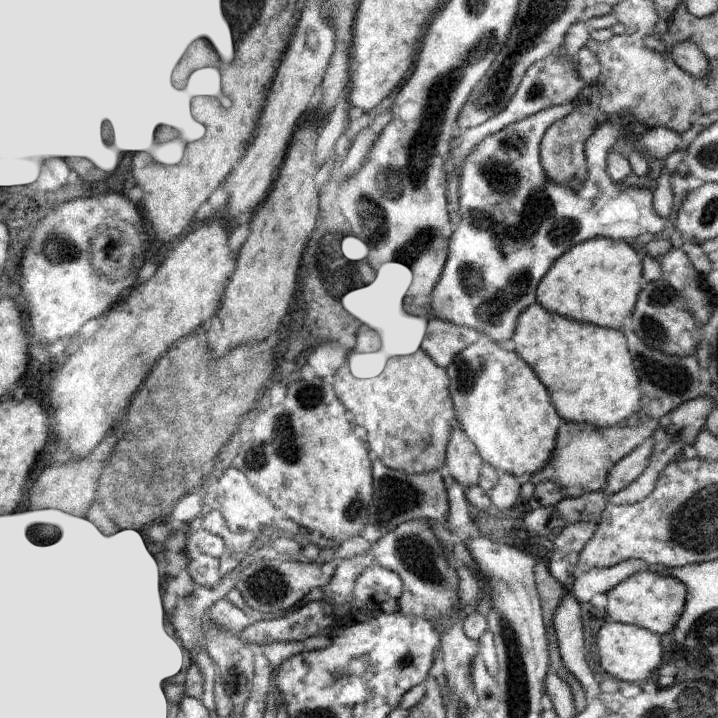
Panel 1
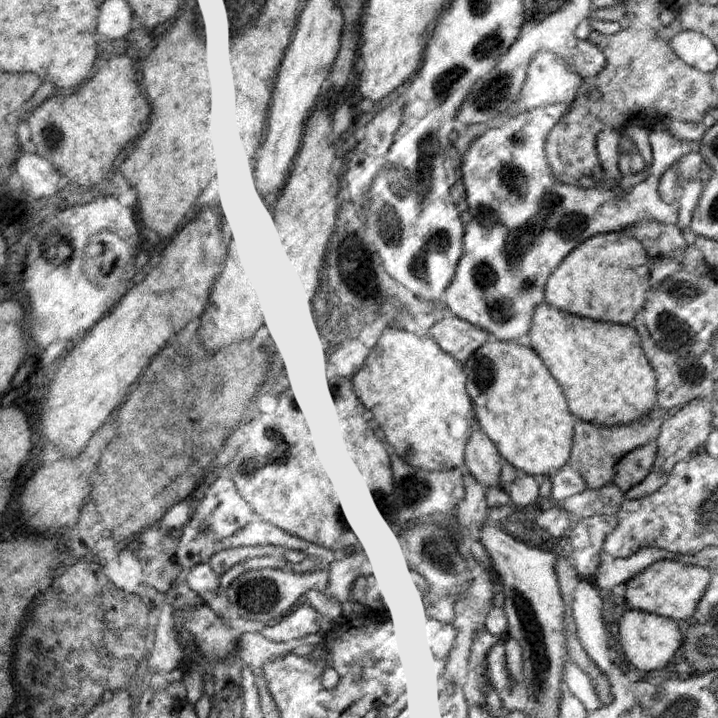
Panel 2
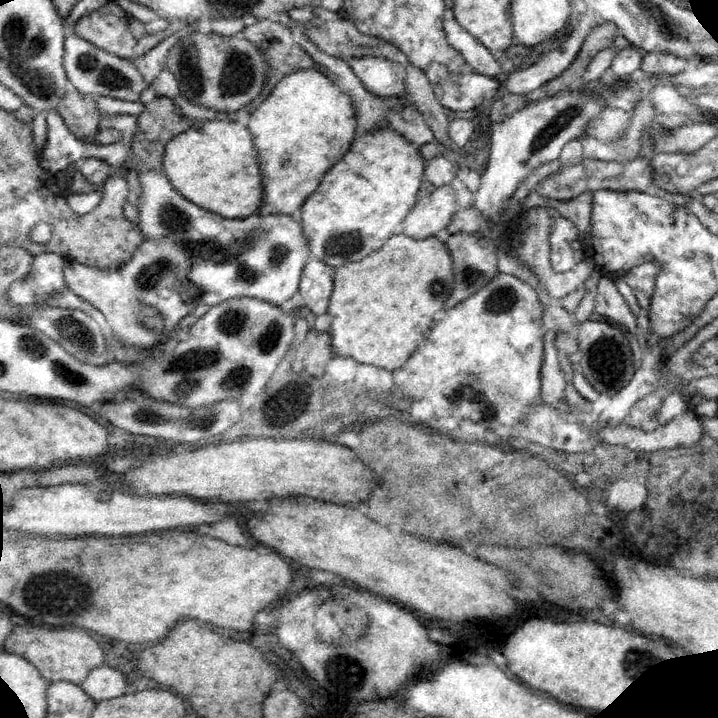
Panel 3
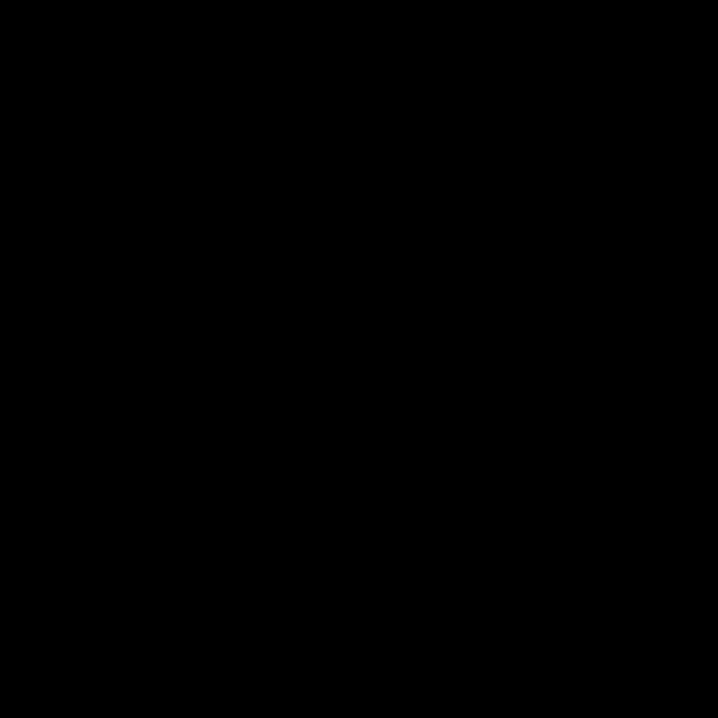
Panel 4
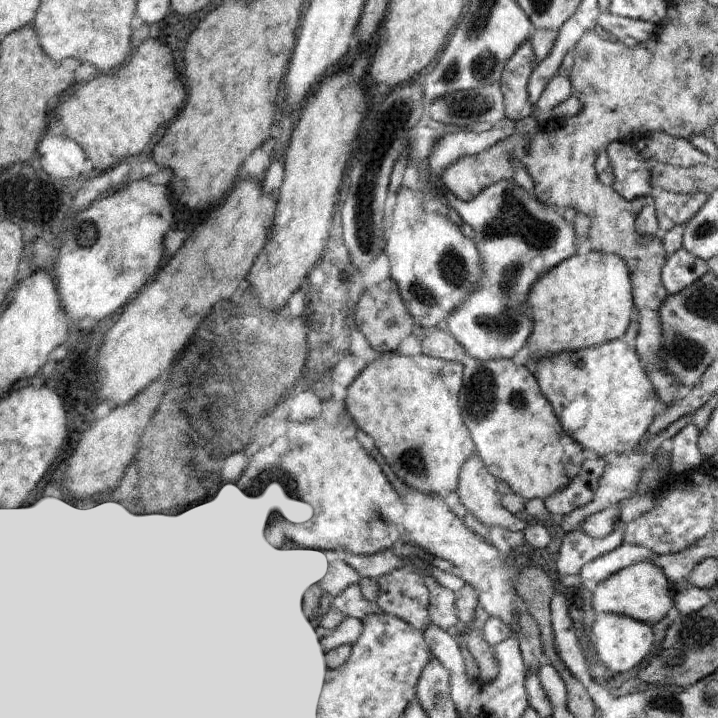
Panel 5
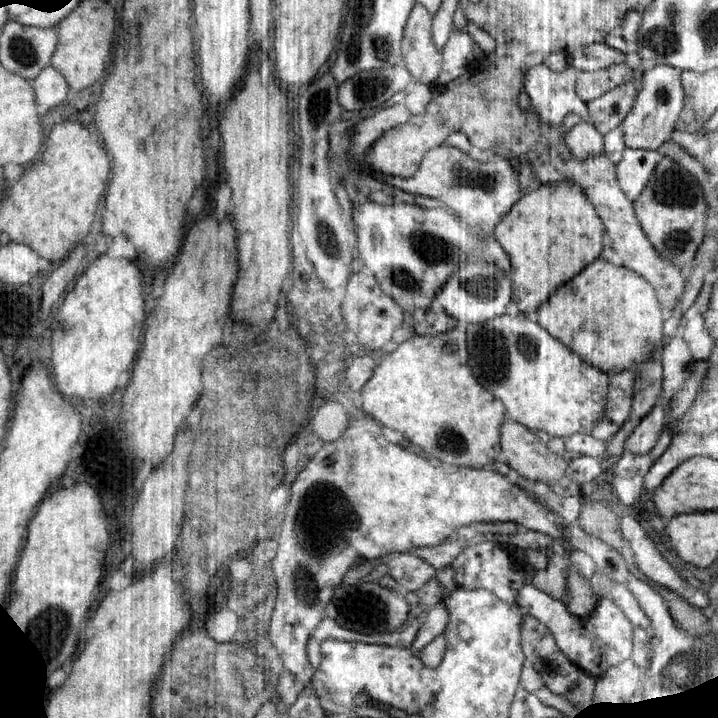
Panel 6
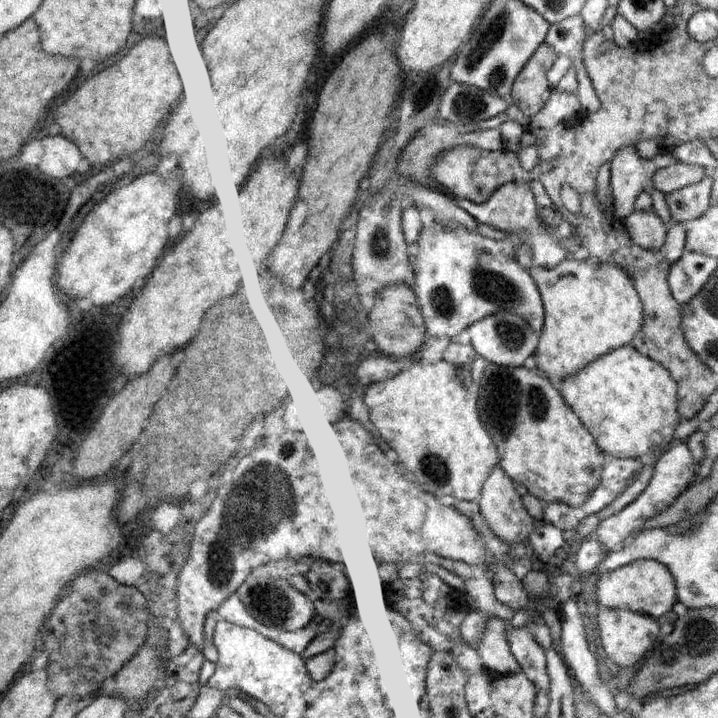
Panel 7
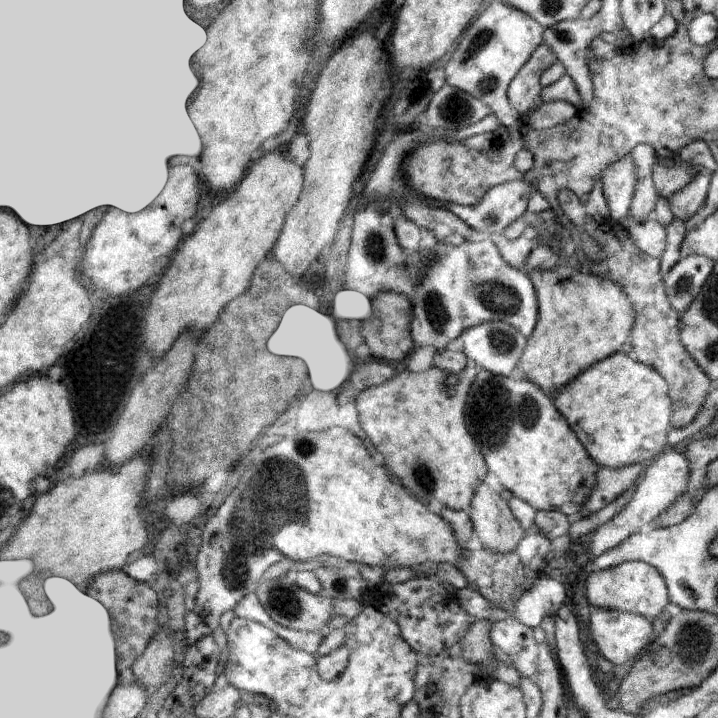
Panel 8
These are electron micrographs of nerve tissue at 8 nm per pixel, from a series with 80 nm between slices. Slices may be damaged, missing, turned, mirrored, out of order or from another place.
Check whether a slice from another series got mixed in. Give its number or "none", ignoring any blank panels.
none

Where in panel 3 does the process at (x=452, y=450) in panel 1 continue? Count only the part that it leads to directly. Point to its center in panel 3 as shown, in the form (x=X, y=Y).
(x=430, y=213)

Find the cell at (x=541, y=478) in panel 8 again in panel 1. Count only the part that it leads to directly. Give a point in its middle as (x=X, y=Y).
(x=505, y=409)

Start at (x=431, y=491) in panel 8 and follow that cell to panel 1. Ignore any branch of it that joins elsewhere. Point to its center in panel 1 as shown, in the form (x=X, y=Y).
(x=397, y=394)

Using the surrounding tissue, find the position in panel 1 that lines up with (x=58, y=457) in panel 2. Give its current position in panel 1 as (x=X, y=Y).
(x=79, y=446)

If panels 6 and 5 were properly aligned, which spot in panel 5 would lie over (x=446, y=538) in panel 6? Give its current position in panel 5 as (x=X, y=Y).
(x=382, y=557)

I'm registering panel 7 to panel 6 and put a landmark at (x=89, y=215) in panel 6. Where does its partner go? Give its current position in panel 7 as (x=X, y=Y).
(x=140, y=137)

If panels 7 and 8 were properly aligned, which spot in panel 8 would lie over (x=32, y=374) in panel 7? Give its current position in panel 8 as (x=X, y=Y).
(x=49, y=370)

